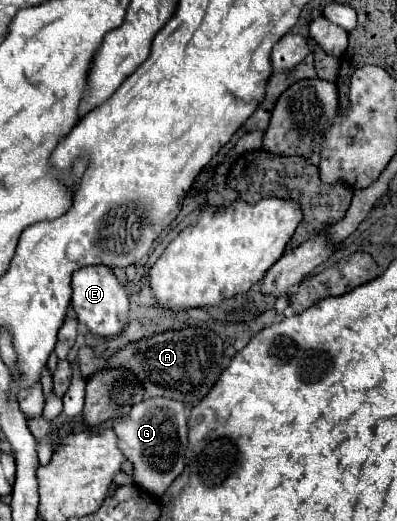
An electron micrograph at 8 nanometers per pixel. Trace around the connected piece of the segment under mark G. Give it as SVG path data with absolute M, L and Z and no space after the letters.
M145 397L135 403L129 415L113 419L113 431L119 439L119 449L133 465L133 479L145 493L159 499L167 487L181 475L187 449L187 415L185 405L173 399Z

